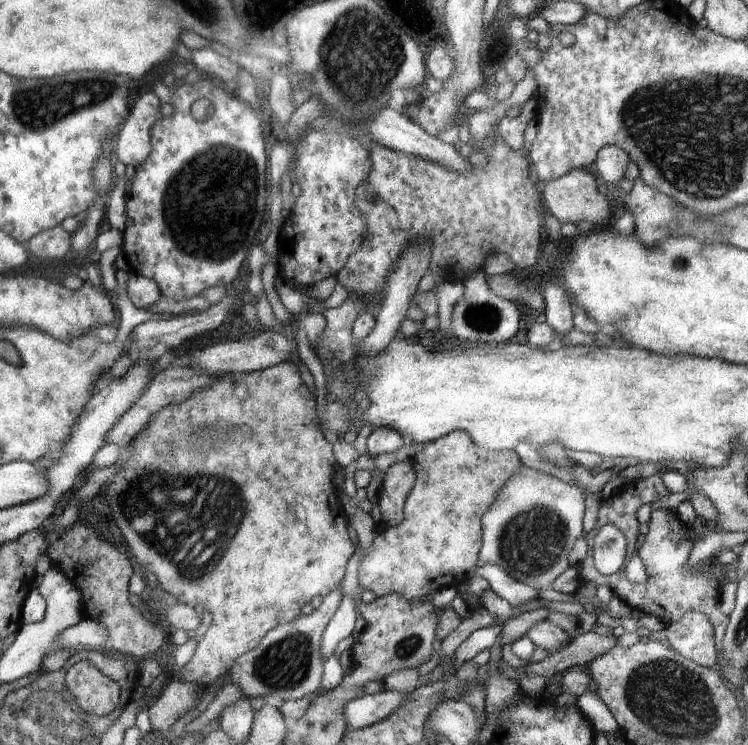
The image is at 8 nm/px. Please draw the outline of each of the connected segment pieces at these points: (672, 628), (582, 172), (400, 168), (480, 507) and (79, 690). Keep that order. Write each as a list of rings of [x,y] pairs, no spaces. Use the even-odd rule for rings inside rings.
[[[690,610],[682,616],[680,622],[669,624],[660,633],[684,658],[710,668],[717,663],[714,629],[708,618],[696,610]]]
[[[575,168],[568,174],[544,183],[542,198],[546,208],[561,222],[588,222],[596,227],[602,227],[604,222],[612,219],[609,201],[612,197],[602,195],[598,190],[598,177],[592,169]]]
[[[494,135],[483,150],[488,162],[480,168],[472,165],[468,172],[454,172],[425,158],[394,152],[380,143],[368,148],[372,168],[366,180],[355,190],[356,208],[366,220],[366,238],[335,276],[337,282],[347,291],[366,294],[380,292],[384,296],[384,282],[388,280],[388,274],[398,268],[400,260],[404,260],[404,250],[414,248],[416,242],[422,244],[422,240],[430,242],[428,273],[439,271],[443,278],[438,279],[442,280],[440,282],[463,281],[472,272],[479,268],[484,269],[487,259],[495,253],[506,254],[518,268],[530,268],[538,262],[542,255],[542,200],[536,186],[530,181],[528,160],[504,144],[502,138]]]
[[[460,430],[419,445],[411,462],[416,482],[408,493],[403,519],[396,526],[380,527],[376,540],[372,542],[372,548],[368,548],[368,554],[360,560],[358,576],[362,589],[374,592],[377,597],[394,594],[402,596],[408,602],[422,602],[429,600],[442,588],[458,588],[464,585],[474,574],[479,564],[478,554],[482,546],[481,518],[496,500],[496,494],[523,464],[514,451],[492,452],[478,448],[468,436],[468,432]]]
[[[80,661],[70,667],[64,678],[72,698],[86,714],[108,716],[119,704],[121,688],[102,674],[91,662]]]

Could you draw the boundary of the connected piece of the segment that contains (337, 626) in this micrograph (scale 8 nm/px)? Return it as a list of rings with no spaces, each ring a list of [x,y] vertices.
[[[358,593],[356,600],[352,600],[352,596],[343,596],[336,614],[328,623],[322,636],[322,644],[320,644],[320,654],[324,660],[328,660],[338,643],[344,638],[352,636],[354,622],[356,621],[356,604],[358,602]]]

